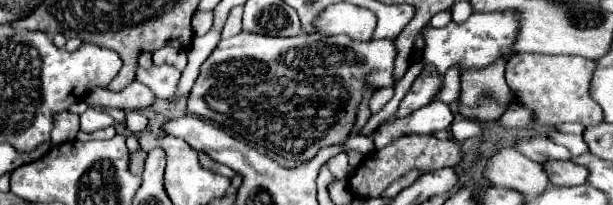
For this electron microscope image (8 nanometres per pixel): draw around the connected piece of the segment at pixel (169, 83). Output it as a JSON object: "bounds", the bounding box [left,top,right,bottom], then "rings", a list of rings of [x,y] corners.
{"bounds":[136,64,180,98],"rings":[[[152,64],[150,70],[144,70],[138,66],[136,70],[136,80],[148,86],[158,98],[172,98],[178,78],[180,78],[180,70],[176,70],[170,64],[160,64],[160,66]]]}

